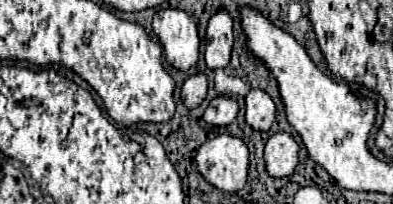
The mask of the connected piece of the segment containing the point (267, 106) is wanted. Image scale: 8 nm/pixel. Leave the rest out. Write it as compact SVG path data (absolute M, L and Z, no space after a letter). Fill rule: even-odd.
M250 89L244 101L246 101L246 123L254 131L268 131L276 117L276 107L270 95L260 89Z

